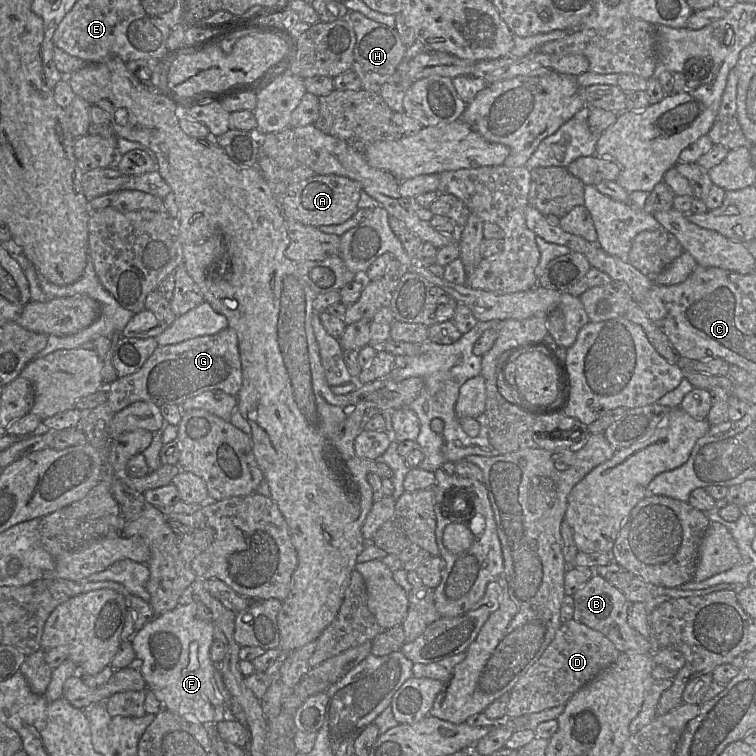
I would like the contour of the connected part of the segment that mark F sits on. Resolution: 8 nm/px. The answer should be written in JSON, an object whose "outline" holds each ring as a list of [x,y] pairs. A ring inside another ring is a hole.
{"outline":[[[178,604],[174,609],[155,616],[136,631],[130,643],[141,661],[140,673],[150,689],[160,701],[163,709],[189,717],[202,725],[213,726],[228,717],[226,705],[215,684],[216,664],[211,660],[210,648],[215,640],[211,622],[198,616],[195,604]]]}

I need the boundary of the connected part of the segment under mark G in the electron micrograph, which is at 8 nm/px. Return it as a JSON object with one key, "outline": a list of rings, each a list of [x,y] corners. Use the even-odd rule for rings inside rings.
{"outline":[[[227,327],[213,334],[177,344],[158,346],[135,373],[105,383],[110,409],[117,413],[137,401],[180,406],[187,399],[209,390],[237,395],[242,386],[242,367],[236,331]]]}

